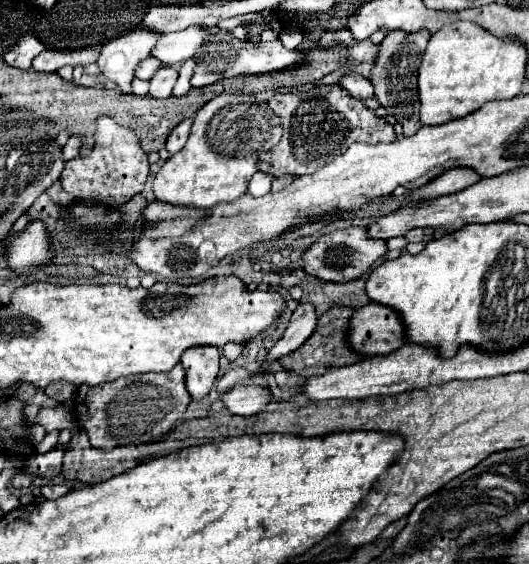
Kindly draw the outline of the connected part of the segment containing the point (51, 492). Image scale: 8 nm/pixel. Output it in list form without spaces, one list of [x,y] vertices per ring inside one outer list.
[[[45,485],[41,488],[41,494],[48,500],[57,499],[69,491],[66,485]]]

